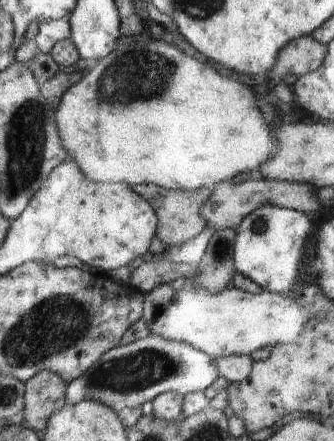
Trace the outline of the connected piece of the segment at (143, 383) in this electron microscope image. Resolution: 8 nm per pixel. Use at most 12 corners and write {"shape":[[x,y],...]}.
{"shape":[[150,334],[68,385],[120,412],[219,377],[192,345]]}

